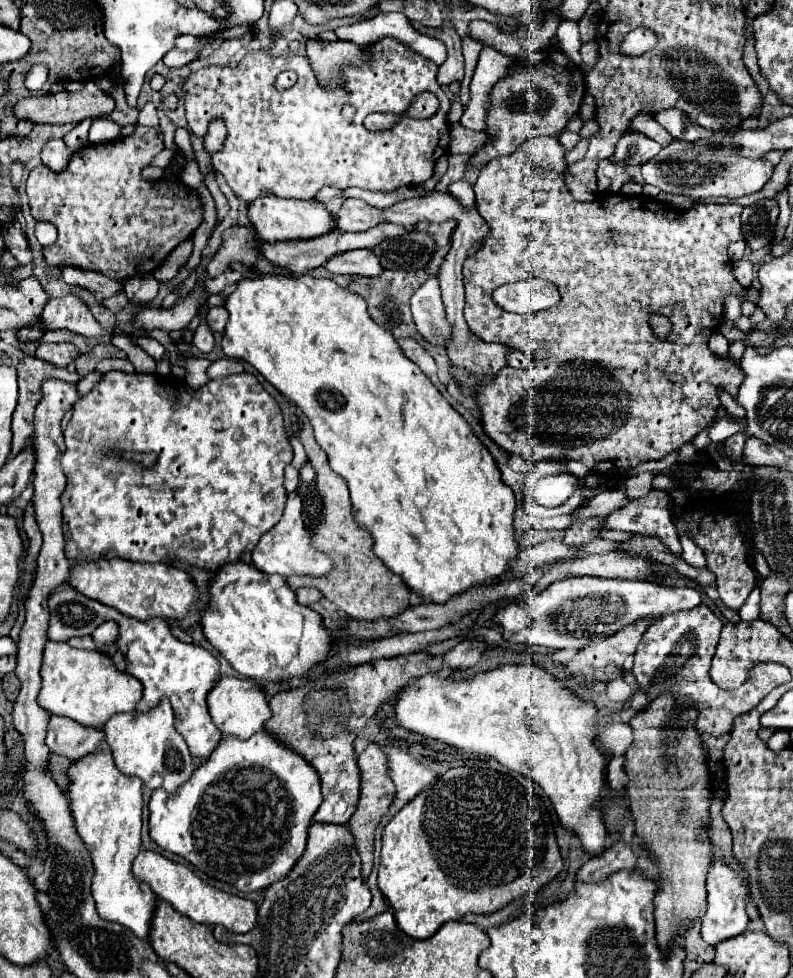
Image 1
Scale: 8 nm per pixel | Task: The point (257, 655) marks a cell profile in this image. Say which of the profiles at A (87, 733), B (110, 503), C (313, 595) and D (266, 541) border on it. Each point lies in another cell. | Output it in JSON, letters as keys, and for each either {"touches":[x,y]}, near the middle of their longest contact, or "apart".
{"A":"apart","B":{"touches":[226,563]},"C":{"touches":[296,600]},"D":{"touches":[267,572]}}

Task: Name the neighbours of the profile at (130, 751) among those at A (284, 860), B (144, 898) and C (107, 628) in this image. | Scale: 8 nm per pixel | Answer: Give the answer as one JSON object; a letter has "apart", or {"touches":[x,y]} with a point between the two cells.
{"A":{"touches":[178,789]},"B":{"touches":[123,772]},"C":"apart"}

